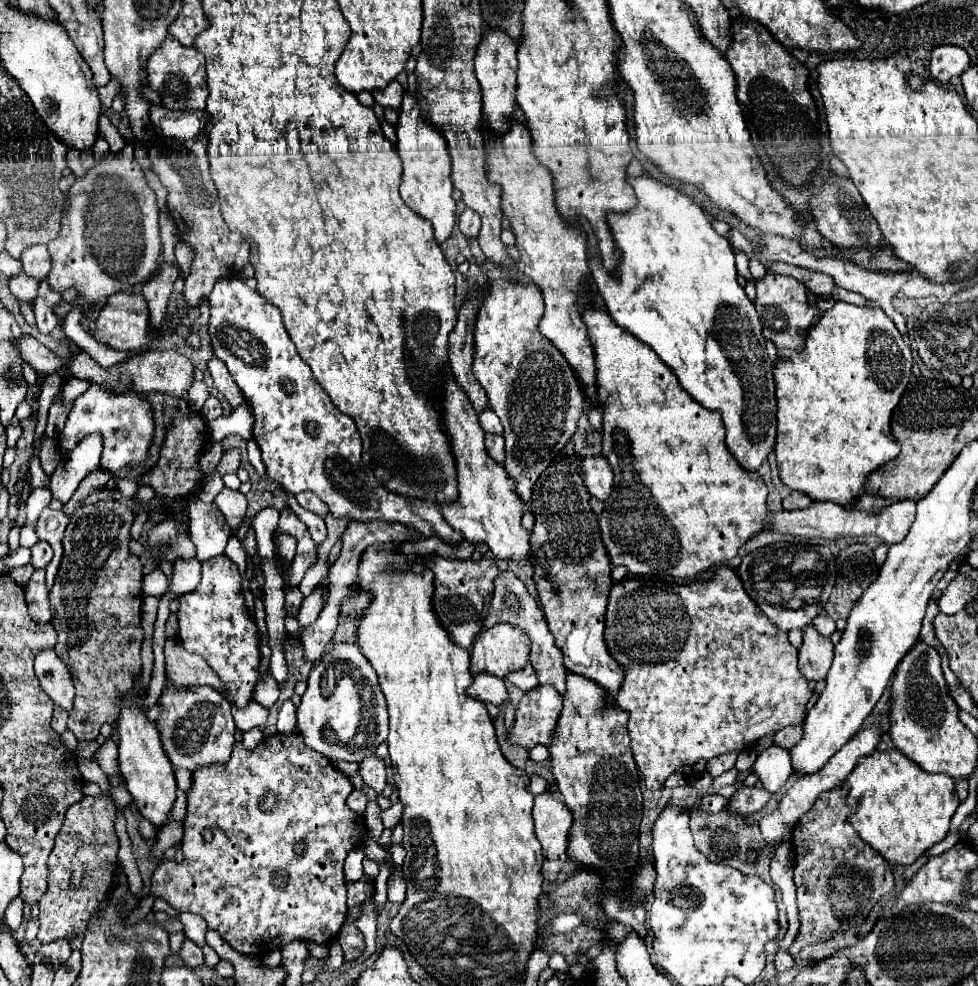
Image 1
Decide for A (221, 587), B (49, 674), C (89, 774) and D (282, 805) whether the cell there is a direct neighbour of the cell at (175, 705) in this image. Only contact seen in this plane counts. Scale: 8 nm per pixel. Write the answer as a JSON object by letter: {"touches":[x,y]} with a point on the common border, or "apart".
{"A":{"touches":[226,699]},"B":"apart","C":"apart","D":{"touches":[217,763]}}

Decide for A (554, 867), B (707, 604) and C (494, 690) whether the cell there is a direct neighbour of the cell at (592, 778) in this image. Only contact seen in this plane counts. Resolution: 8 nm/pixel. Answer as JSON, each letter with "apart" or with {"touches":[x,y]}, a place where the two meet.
{"A":{"touches":[571,825]},"B":{"touches":[629,736]},"C":"apart"}

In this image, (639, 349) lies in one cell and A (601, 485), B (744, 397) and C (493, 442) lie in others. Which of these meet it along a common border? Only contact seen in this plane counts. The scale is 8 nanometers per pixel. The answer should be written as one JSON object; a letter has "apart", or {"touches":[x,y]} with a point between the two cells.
{"A":{"touches":[613,474]},"B":{"touches":[675,376]},"C":"apart"}

